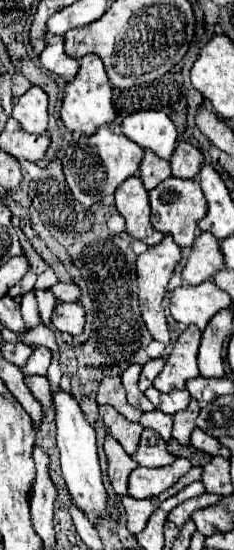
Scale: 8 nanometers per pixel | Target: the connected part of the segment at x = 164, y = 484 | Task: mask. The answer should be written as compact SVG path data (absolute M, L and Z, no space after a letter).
M178 458L174 464L164 468L136 468L128 482L128 494L134 498L152 498L174 486L188 470L190 460Z

